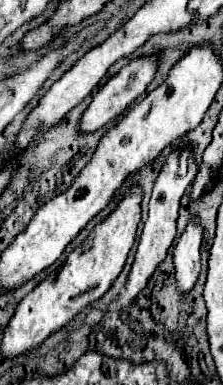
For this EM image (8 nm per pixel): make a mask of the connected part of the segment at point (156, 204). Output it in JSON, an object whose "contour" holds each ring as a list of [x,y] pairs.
{"contour":[[[173,149],[171,155],[167,157],[167,161],[163,163],[161,173],[159,173],[159,177],[155,181],[155,187],[153,187],[153,195],[151,195],[151,201],[149,201],[149,217],[147,217],[145,227],[143,227],[143,235],[141,235],[141,241],[139,241],[139,249],[137,249],[137,255],[135,255],[135,263],[133,263],[129,281],[127,281],[125,289],[119,293],[119,297],[113,301],[117,309],[123,309],[123,307],[127,307],[127,303],[133,301],[133,297],[145,287],[145,283],[149,281],[153,271],[165,259],[167,249],[173,245],[173,239],[175,239],[175,233],[177,233],[175,225],[177,225],[179,207],[181,207],[181,197],[187,191],[187,187],[193,183],[195,175],[197,175],[197,169],[199,167],[197,167],[195,159],[189,159],[185,169],[181,169],[177,149]]]}

